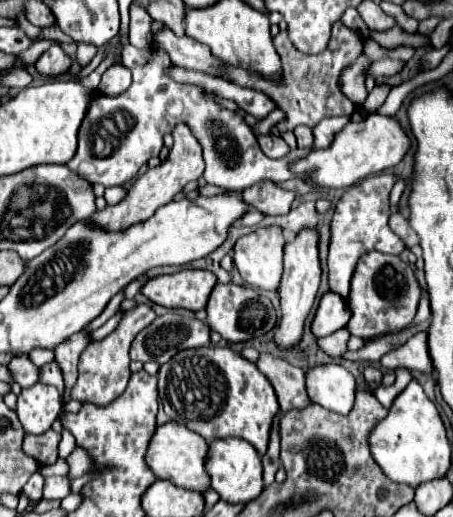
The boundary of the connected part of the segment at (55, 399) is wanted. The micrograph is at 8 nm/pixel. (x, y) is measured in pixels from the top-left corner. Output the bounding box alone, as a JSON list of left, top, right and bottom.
[16,384,62,434]

